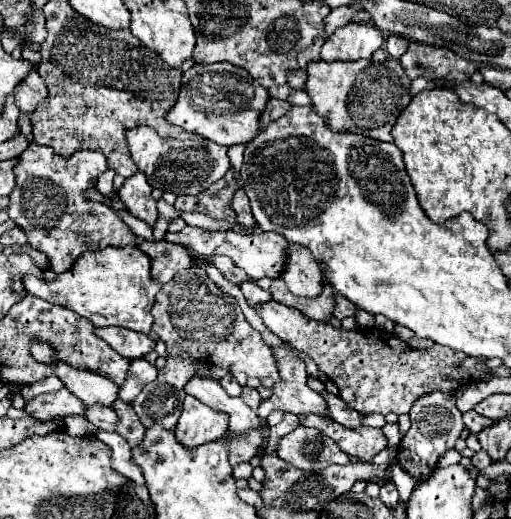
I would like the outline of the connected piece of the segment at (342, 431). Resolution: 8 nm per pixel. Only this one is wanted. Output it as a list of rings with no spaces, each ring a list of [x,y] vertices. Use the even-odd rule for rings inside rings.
[[[300,414],[300,424],[306,428],[316,428],[322,432],[322,436],[330,436],[342,452],[348,456],[360,460],[360,462],[372,462],[372,458],[388,446],[388,438],[382,432],[382,428],[356,428],[348,430],[342,424],[322,418],[318,414]]]

